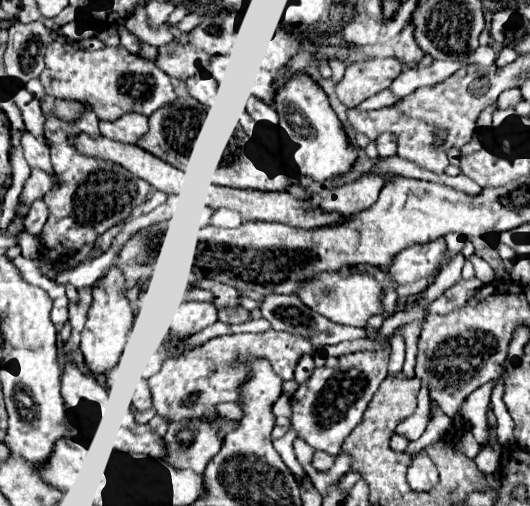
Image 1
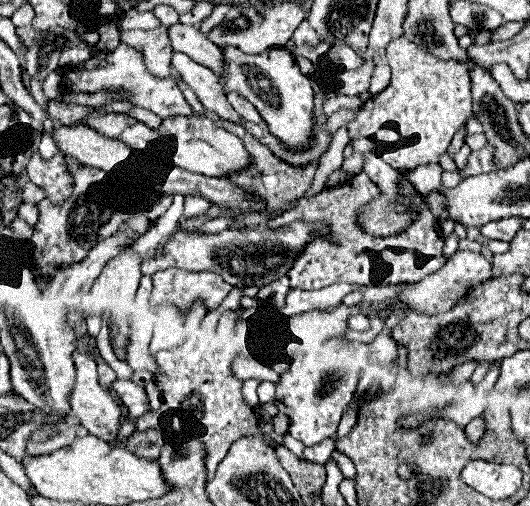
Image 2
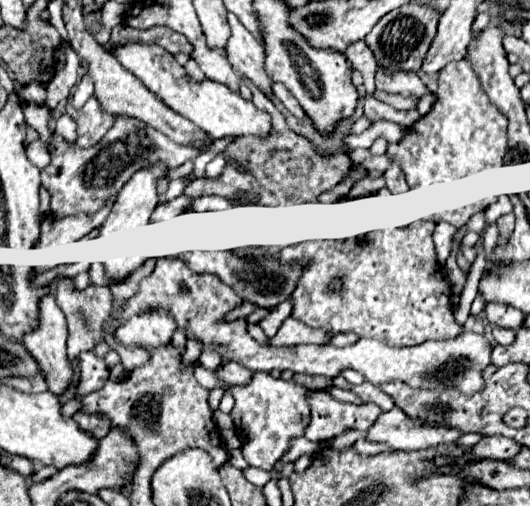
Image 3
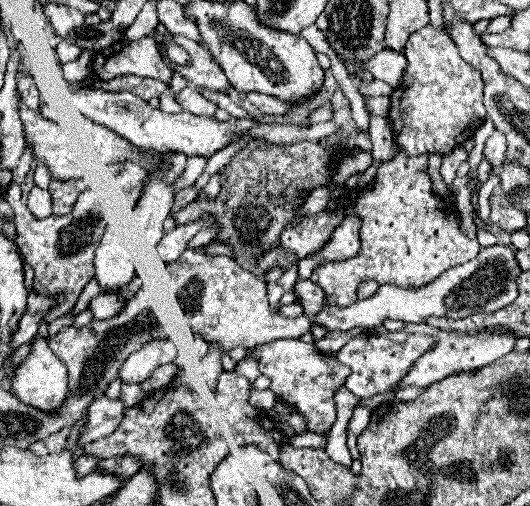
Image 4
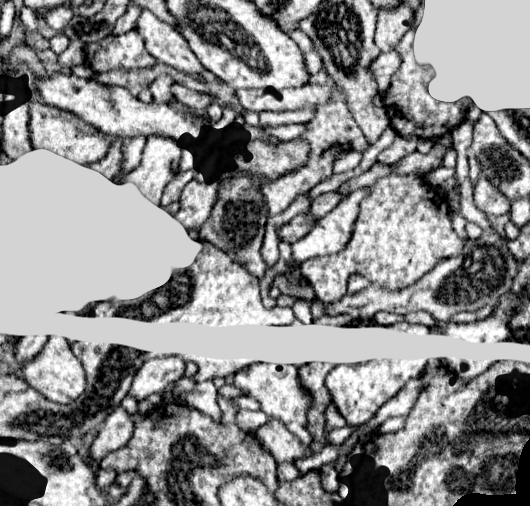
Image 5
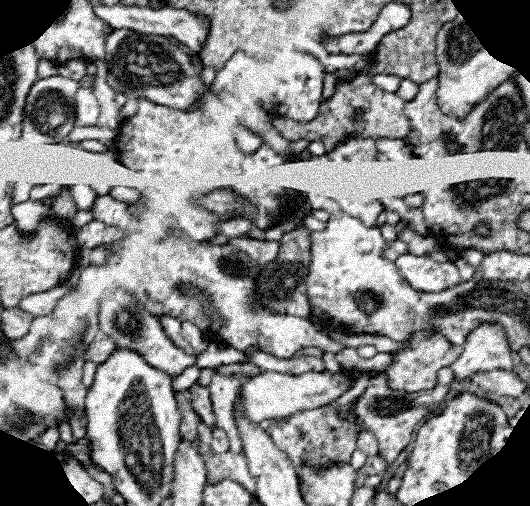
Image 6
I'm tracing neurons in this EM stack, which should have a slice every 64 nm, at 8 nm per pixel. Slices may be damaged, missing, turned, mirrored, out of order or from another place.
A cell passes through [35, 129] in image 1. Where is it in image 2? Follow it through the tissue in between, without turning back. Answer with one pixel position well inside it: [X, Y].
[47, 147]

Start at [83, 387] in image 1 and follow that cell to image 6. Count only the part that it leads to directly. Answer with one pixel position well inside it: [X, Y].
[486, 348]

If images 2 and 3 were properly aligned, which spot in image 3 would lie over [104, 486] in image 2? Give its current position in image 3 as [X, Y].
[45, 446]

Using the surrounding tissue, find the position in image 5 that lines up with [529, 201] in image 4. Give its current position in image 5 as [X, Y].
[520, 189]

